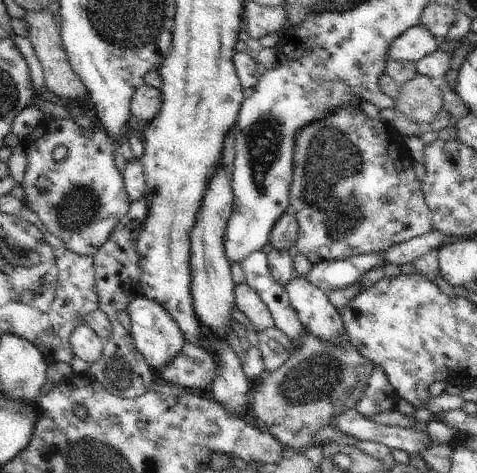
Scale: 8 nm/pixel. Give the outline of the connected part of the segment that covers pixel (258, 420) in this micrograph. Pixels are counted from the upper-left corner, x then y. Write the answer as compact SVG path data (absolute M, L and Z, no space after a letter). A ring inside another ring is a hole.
M306 333L295 345L289 359L265 380L253 386L249 420L265 429L283 446L304 452L313 444L314 436L320 428L328 426L336 416L340 416L342 412L356 407L358 403L365 400L374 364L375 362L362 356L350 341L336 346L318 340L314 334Z

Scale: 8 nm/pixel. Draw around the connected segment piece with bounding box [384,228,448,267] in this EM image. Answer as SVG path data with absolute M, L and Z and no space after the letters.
M432 228L428 234L416 236L386 249L384 262L397 264L399 267L406 263L414 263L414 260L416 261L423 254L430 252L430 250L438 251L442 245L445 245L447 237L444 232Z

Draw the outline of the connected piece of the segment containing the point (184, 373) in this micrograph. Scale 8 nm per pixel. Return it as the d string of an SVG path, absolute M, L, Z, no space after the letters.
M186 342L172 364L166 364L166 368L162 368L156 375L166 383L209 394L214 380L218 378L218 362L208 348Z

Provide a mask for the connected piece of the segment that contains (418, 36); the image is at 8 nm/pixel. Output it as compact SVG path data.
M417 23L394 39L386 60L419 61L423 56L439 50L440 45L441 41L432 32Z

